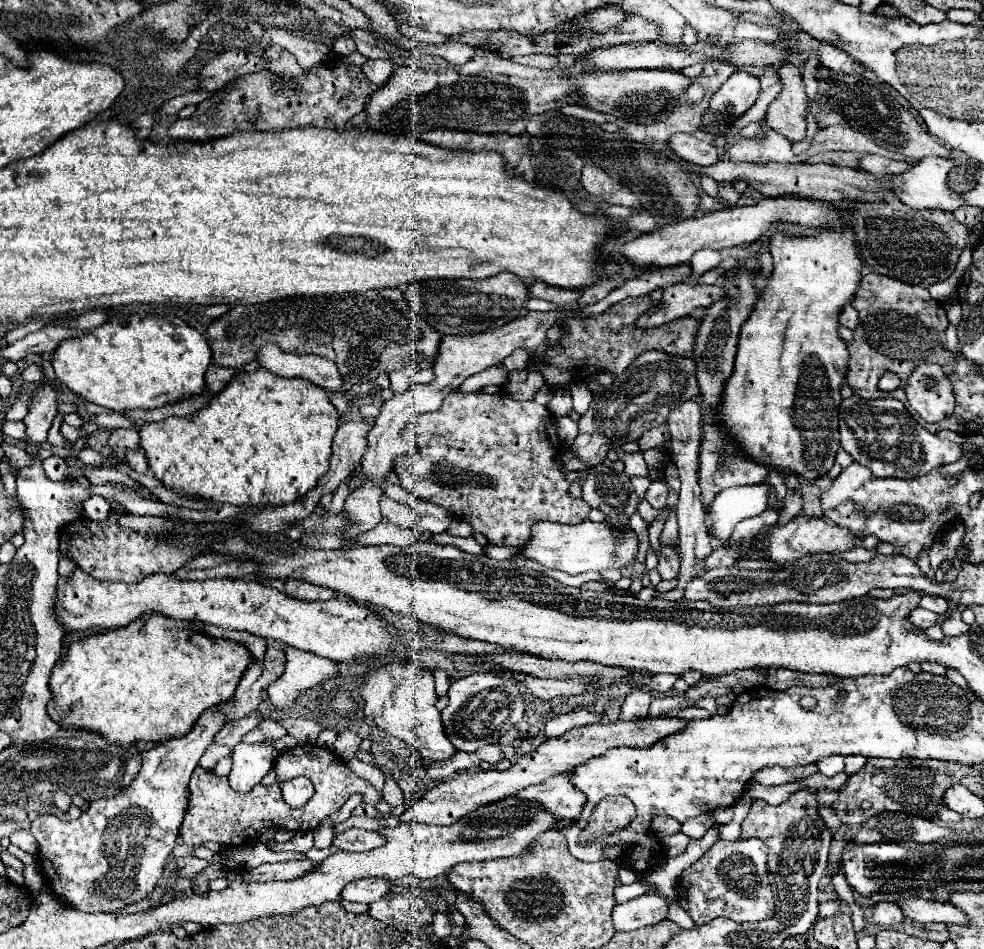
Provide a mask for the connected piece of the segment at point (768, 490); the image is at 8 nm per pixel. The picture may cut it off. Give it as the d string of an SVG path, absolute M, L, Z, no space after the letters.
M769 483L759 485L745 485L745 487L731 487L721 491L713 503L711 509L707 509L707 533L711 539L719 543L727 543L727 539L733 533L733 527L747 519L761 515L769 509L769 497L775 491Z

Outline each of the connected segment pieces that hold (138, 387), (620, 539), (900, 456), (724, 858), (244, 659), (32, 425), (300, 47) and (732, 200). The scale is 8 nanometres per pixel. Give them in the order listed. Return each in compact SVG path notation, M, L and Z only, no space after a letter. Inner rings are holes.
M123 317L105 321L99 327L89 329L89 333L73 339L65 339L53 351L51 357L53 369L57 379L67 385L75 395L91 401L95 405L107 407L111 411L125 411L125 409L155 409L167 403L175 403L189 395L199 395L205 387L205 371L211 365L211 351L205 343L205 337L191 329L189 325L173 325L169 319L163 317Z
M585 519L579 525L561 525L561 523L535 523L533 541L529 541L521 553L529 559L539 561L545 567L565 571L569 575L585 571L603 571L603 569L623 569L635 563L639 547L639 537L631 527L615 529L611 523L595 523Z
M853 395L849 399L843 399L839 407L839 435L841 447L857 463L869 467L875 477L913 479L919 475L927 475L943 463L955 463L965 455L961 445L943 441L923 429L909 415L905 405L893 397L867 401Z
M719 839L703 857L705 865L691 865L681 873L677 897L681 907L697 923L715 917L729 917L737 923L757 922L776 915L776 906L767 879L767 847L759 839L723 841Z
M149 613L125 627L107 629L73 643L67 657L53 667L49 681L53 697L47 711L63 729L97 731L127 751L139 739L163 741L167 737L181 737L189 733L203 711L235 695L241 677L251 665L251 659L253 655L243 643L233 639L217 639L203 631L195 631L189 621Z
M43 383L37 395L33 397L29 405L29 413L23 419L27 425L27 443L39 445L47 441L47 431L51 429L51 421L57 415L57 403L55 403L55 389L49 383Z
M263 25L265 31L269 31L273 35L273 43L285 47L287 51L291 51L297 61L301 63L301 67L307 71L311 69L313 65L317 63L325 63L333 49L329 45L323 45L323 43L317 43L317 41L307 41L307 39L299 39L299 37L293 37L291 33L287 33L285 29L281 27L271 27L271 25Z
M721 183L721 185L719 185L719 195L717 195L717 197L722 201L727 202L729 205L736 206L740 196L739 193L733 191L731 183Z

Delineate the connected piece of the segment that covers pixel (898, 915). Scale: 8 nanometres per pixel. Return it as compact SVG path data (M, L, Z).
M879 901L873 905L873 921L881 925L895 925L903 921L903 913L895 903Z

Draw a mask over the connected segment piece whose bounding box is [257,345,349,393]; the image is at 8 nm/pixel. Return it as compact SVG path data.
M265 345L259 351L257 361L261 363L261 367L267 367L279 377L305 377L331 393L349 393L335 363L319 355L285 353L279 347Z

